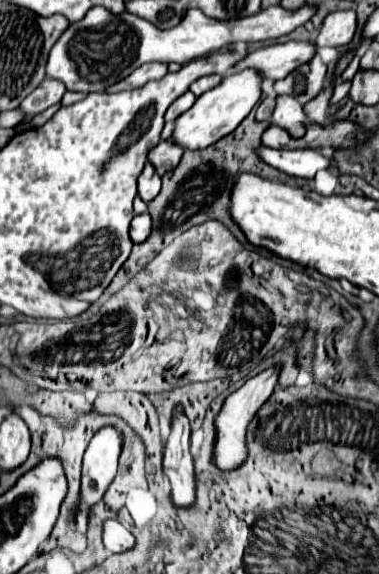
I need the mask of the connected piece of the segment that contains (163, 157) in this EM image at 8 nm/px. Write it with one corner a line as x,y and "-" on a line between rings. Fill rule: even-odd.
164,140
156,148
150,150
148,160
158,170
158,174
164,174
164,172
170,172
170,170
174,170
178,166
178,162
182,158
182,152
184,150
180,146

